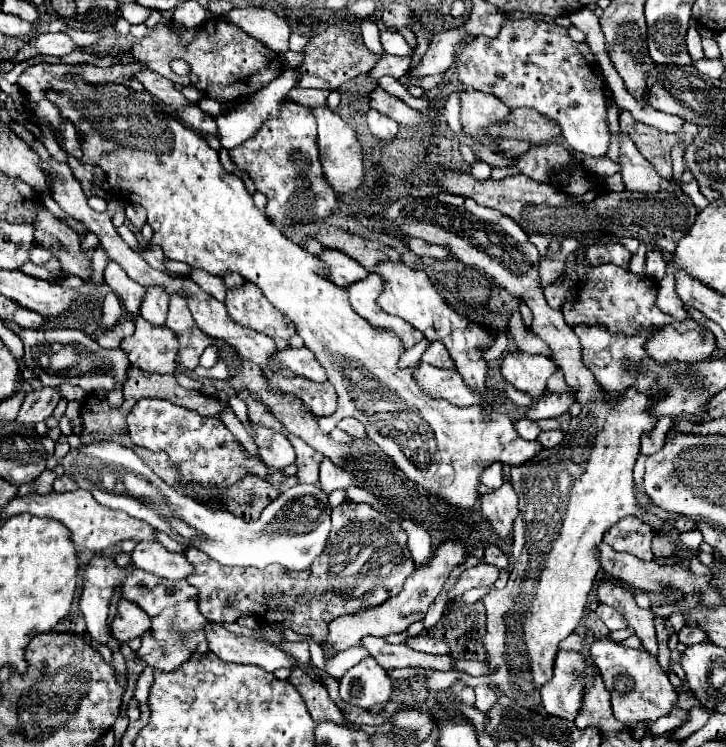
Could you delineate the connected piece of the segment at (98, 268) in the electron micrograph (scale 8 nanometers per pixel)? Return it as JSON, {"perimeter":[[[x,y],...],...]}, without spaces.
{"perimeter":[[[97,245],[93,251],[91,251],[91,263],[93,263],[93,279],[89,281],[93,287],[99,287],[103,281],[103,269],[105,269],[105,263],[107,263],[107,251]]]}

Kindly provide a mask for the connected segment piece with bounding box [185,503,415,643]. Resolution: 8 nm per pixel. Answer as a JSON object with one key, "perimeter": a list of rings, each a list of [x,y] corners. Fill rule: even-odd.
{"perimeter":[[[355,503],[355,509],[343,509],[343,505],[335,507],[331,513],[331,521],[333,529],[327,549],[323,551],[323,557],[319,557],[319,561],[315,561],[315,565],[311,567],[309,579],[291,579],[283,573],[281,565],[267,565],[265,569],[223,567],[207,557],[203,551],[191,547],[185,555],[191,565],[195,565],[195,573],[187,581],[191,581],[191,585],[199,589],[199,611],[215,623],[233,623],[241,615],[253,615],[263,619],[271,627],[281,625],[321,643],[333,619],[379,607],[383,601],[395,597],[401,591],[403,581],[415,571],[411,553],[407,549],[407,533],[403,533],[399,523],[389,521],[385,515],[377,513],[371,505],[365,503]]]}

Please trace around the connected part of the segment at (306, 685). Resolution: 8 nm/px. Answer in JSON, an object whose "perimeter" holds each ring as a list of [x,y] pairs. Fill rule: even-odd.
{"perimeter":[[[291,669],[289,681],[301,693],[301,697],[315,721],[331,721],[337,725],[341,725],[345,721],[341,709],[331,701],[327,689],[315,681],[311,681],[311,677],[307,677],[307,673],[301,673],[301,669]]]}

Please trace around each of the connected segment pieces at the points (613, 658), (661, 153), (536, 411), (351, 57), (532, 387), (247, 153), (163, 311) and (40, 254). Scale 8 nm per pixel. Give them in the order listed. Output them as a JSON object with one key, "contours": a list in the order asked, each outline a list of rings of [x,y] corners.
{"contours":[[[[605,637],[593,641],[589,653],[601,671],[607,691],[611,693],[613,715],[631,731],[639,723],[655,723],[659,717],[667,717],[677,709],[679,689],[669,683],[667,673],[661,671],[657,659],[651,657],[645,649],[629,649]]],[[[623,111],[619,115],[619,123],[621,123],[621,131],[635,141],[637,149],[643,153],[643,157],[655,167],[655,171],[663,179],[671,179],[671,175],[673,175],[671,173],[671,159],[669,159],[671,149],[679,143],[683,147],[689,147],[691,141],[699,133],[699,127],[691,125],[691,123],[683,123],[683,127],[675,133],[663,133],[655,127],[649,127],[649,125],[635,121],[631,117],[631,113],[627,113],[627,111]]],[[[549,393],[545,397],[541,397],[537,401],[537,405],[533,405],[527,411],[527,419],[531,421],[541,421],[547,417],[561,417],[573,403],[573,397],[569,397],[567,393]]],[[[359,19],[351,21],[341,21],[337,25],[331,25],[327,31],[311,37],[309,45],[305,47],[305,61],[299,67],[301,71],[301,81],[299,87],[317,87],[317,89],[339,89],[341,83],[353,79],[361,73],[368,73],[381,55],[369,51],[361,39],[361,29],[359,29]]],[[[523,351],[507,353],[501,363],[501,375],[515,389],[531,393],[539,399],[547,389],[547,379],[555,373],[555,363],[543,355],[529,355]]],[[[283,101],[279,115],[267,119],[251,139],[229,149],[229,157],[241,171],[249,173],[257,191],[267,197],[265,215],[279,229],[317,223],[339,209],[337,191],[327,183],[319,161],[317,123],[311,107]]],[[[147,289],[145,301],[141,305],[141,315],[151,325],[163,327],[167,317],[167,305],[169,305],[169,295],[163,293],[163,289]]],[[[41,245],[31,247],[31,263],[35,263],[35,265],[45,265],[51,257],[53,257],[53,253],[51,253],[49,249],[45,249],[45,247],[41,247]]]]}

